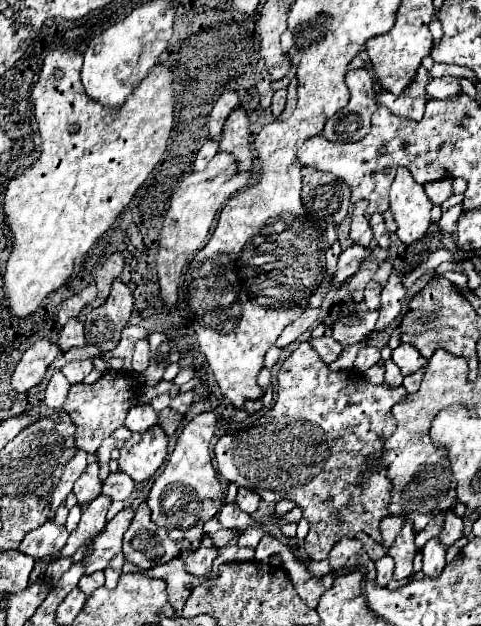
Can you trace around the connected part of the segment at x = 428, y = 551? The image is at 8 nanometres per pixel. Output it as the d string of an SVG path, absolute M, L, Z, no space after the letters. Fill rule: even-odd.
M431 539L427 541L427 545L421 549L423 553L423 573L425 577L437 577L441 575L443 567L445 567L445 547L439 543L439 539Z

